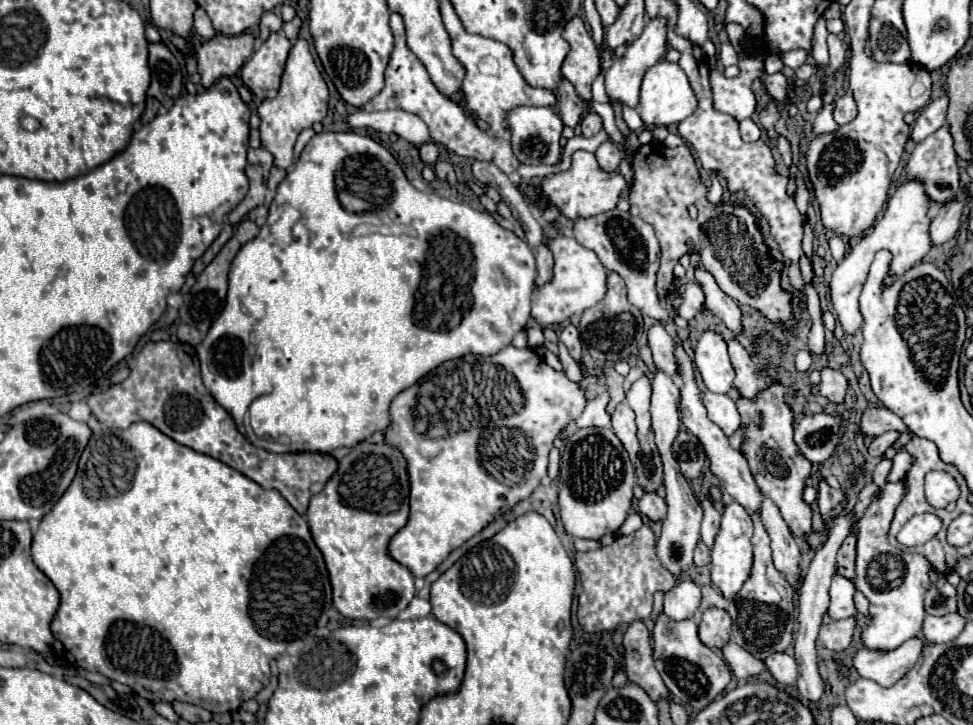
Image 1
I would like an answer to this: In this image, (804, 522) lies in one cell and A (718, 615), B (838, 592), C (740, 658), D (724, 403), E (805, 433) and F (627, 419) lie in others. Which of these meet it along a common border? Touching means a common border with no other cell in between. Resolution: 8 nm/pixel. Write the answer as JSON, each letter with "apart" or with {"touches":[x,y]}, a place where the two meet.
{"A":"apart","B":"apart","C":"apart","D":{"touches":[738,410]},"E":{"touches":[798,445]},"F":"apart"}

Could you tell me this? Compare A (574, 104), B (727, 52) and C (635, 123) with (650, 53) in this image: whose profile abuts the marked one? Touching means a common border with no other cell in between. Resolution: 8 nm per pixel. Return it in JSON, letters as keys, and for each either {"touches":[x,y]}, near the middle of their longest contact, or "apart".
{"A":"apart","B":"apart","C":{"touches":[628,105]}}

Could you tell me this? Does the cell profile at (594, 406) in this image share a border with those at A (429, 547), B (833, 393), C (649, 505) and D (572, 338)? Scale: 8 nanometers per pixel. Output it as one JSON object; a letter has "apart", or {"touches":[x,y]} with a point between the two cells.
{"A":{"touches":[582,411]},"B":"apart","C":"apart","D":"apart"}

